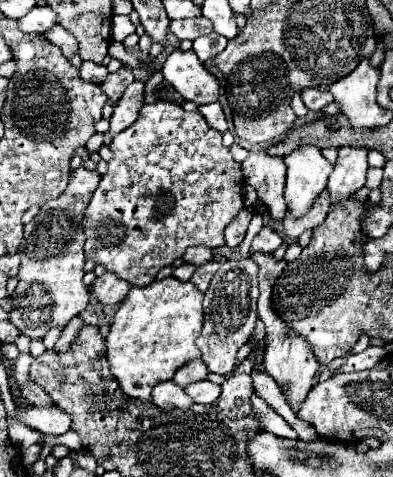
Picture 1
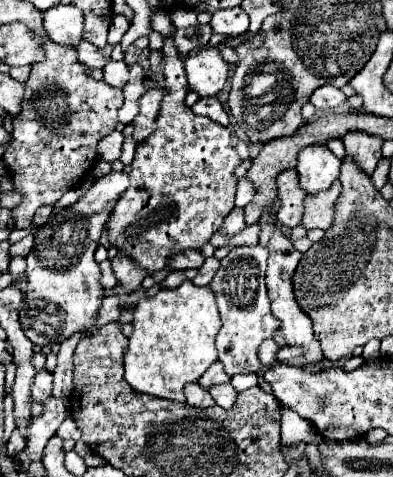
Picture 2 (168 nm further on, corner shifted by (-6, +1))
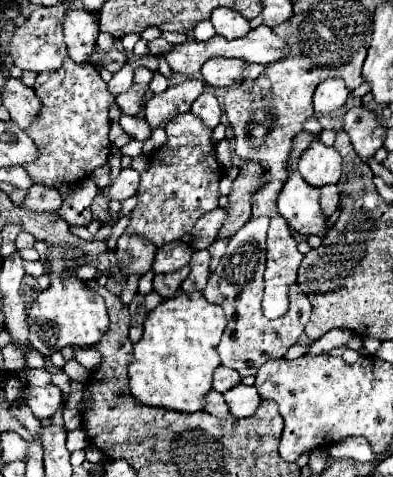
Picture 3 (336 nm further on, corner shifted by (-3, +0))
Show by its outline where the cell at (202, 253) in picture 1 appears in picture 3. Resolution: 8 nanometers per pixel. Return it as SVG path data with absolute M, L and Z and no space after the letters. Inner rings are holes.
M175 242L175 244L165 244L157 250L155 262L153 262L153 272L155 274L167 274L175 272L183 266L189 264L193 256L193 250L185 242Z

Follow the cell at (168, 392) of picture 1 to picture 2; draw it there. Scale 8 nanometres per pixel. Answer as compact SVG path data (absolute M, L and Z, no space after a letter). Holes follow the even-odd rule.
M190 383L186 385L186 403L192 405L192 407L200 407L200 409L206 409L206 407L214 407L216 401L212 399L212 395L208 395L208 391L204 387L200 387L198 383Z

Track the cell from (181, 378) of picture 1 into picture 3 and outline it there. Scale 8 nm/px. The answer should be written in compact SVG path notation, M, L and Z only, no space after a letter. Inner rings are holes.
M219 366L213 374L213 390L215 392L225 392L233 386L237 386L241 382L241 376L237 376L237 372L233 372L231 368Z

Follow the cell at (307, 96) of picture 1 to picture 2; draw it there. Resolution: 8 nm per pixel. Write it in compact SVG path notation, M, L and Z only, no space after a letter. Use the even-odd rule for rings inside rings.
M324 85L318 91L314 91L312 97L310 97L310 103L316 109L334 109L342 101L346 101L346 95L338 87L334 87L334 85Z

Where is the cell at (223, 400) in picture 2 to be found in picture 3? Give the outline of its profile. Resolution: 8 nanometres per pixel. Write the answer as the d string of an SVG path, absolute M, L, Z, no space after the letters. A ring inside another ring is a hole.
M237 384L229 392L225 392L223 398L229 406L229 412L237 418L251 416L257 410L257 404L261 402L261 396L257 394L255 386L245 386L245 384Z

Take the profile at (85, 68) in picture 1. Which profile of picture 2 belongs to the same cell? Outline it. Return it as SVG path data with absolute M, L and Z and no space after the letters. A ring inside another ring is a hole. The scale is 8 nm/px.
M110 61L104 67L104 81L122 89L128 83L128 65L124 61Z

